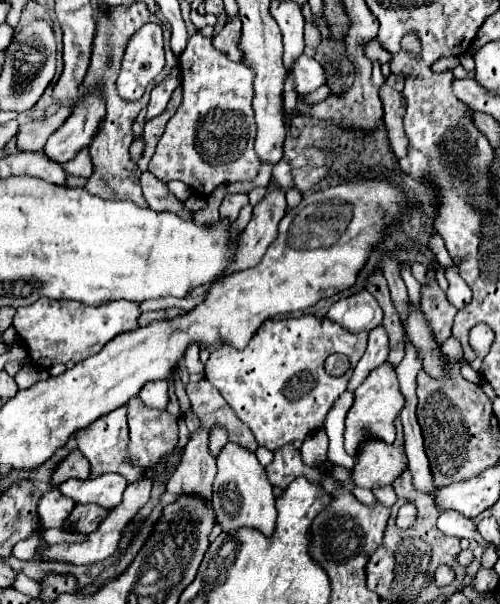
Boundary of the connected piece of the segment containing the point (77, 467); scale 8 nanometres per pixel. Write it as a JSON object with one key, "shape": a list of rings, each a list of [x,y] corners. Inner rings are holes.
{"shape":[[[76,448],[76,450],[72,450],[72,452],[56,466],[50,484],[52,484],[52,488],[56,488],[56,486],[60,486],[64,480],[68,480],[68,478],[80,478],[80,480],[84,480],[84,478],[88,478],[88,476],[90,476],[90,464],[88,464],[88,460],[84,460],[84,454]]]}

